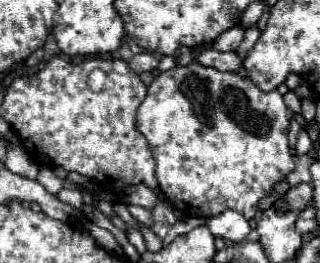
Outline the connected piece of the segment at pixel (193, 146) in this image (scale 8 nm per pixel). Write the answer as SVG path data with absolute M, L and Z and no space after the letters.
M193 61L193 63L189 63L187 67L173 67L173 69L169 69L169 71L163 71L163 73L159 73L155 79L153 79L153 83L149 85L149 89L147 89L147 97L145 97L145 101L141 103L141 107L137 109L137 129L145 135L145 139L147 139L147 143L149 143L149 149L151 149L151 153L153 153L153 157L155 157L155 163L157 163L157 167L155 167L155 177L157 177L157 181L159 181L159 187L161 187L161 191L167 195L167 199L169 199L169 203L175 207L175 209L179 209L183 215L187 215L187 217L203 217L203 219L209 219L209 217L215 217L215 215L219 215L219 213L223 213L223 211L227 211L227 209L235 209L235 211L239 211L241 215L245 215L245 219L253 219L253 215L257 213L257 205L259 205L259 201L273 189L273 185L277 183L277 181L281 181L287 173L291 173L295 169L294 157L291 155L291 151L289 149L287 131L289 131L291 112L286 107L283 97L281 97L281 93L279 91L261 91L251 79L247 79L247 77L241 77L239 73L231 73L231 71L227 71L227 73L221 73L221 71L217 71L217 69L211 69L211 67L203 67L203 65L199 65L197 61Z

